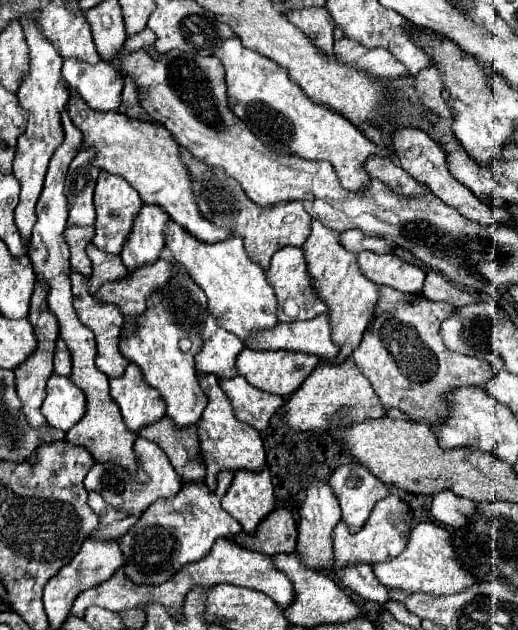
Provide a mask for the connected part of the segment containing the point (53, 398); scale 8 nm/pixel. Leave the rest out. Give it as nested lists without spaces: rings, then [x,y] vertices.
[[[53,373],[41,413],[51,427],[69,431],[85,415],[85,395],[69,377]]]

